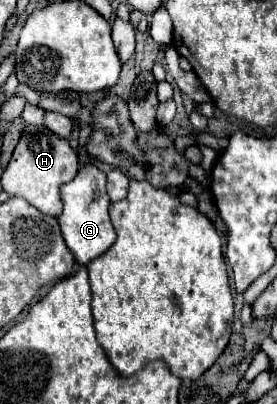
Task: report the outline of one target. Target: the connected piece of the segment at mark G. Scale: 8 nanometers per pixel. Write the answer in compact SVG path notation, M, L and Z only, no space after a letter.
M89 163L79 169L77 177L71 183L61 187L61 199L65 203L65 209L59 215L61 233L67 247L81 265L87 265L91 259L103 255L115 243L115 229L109 219L111 201L105 183L107 183L105 173L101 173L95 165Z

